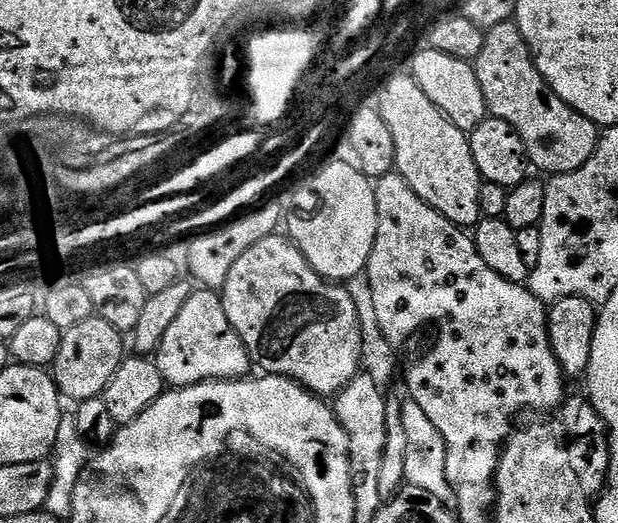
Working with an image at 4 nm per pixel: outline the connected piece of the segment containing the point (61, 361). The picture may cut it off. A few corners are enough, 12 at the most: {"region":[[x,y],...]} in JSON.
{"region":[[96,316],[61,335],[51,373],[62,399],[104,395],[126,339]]}

